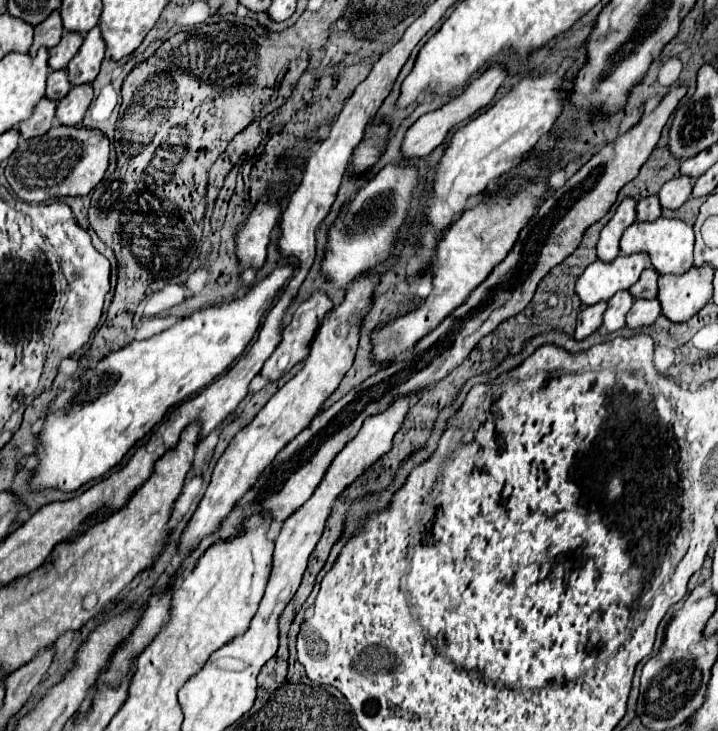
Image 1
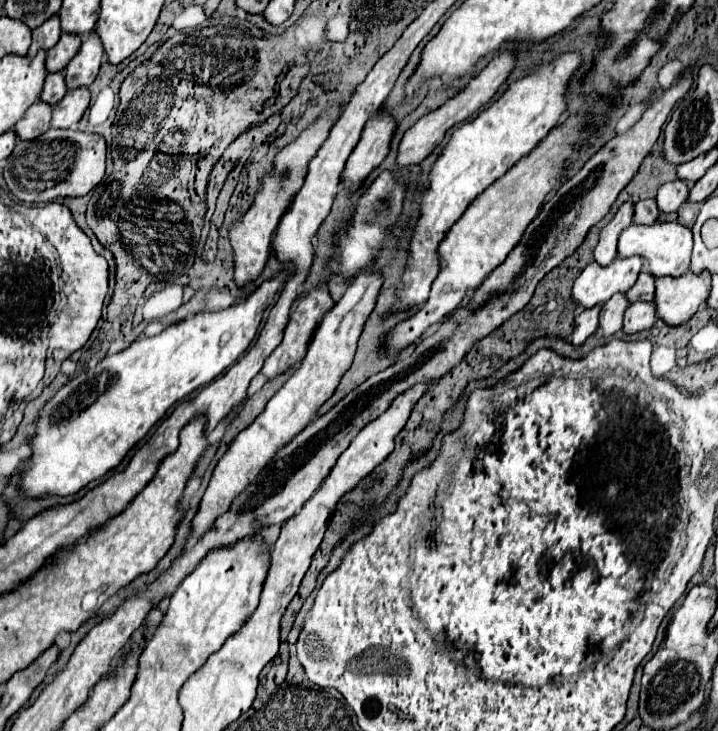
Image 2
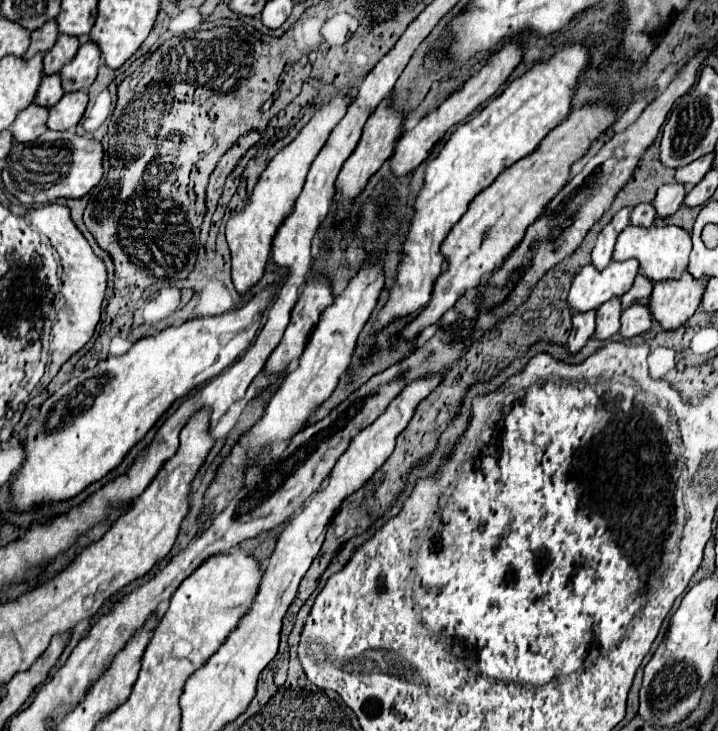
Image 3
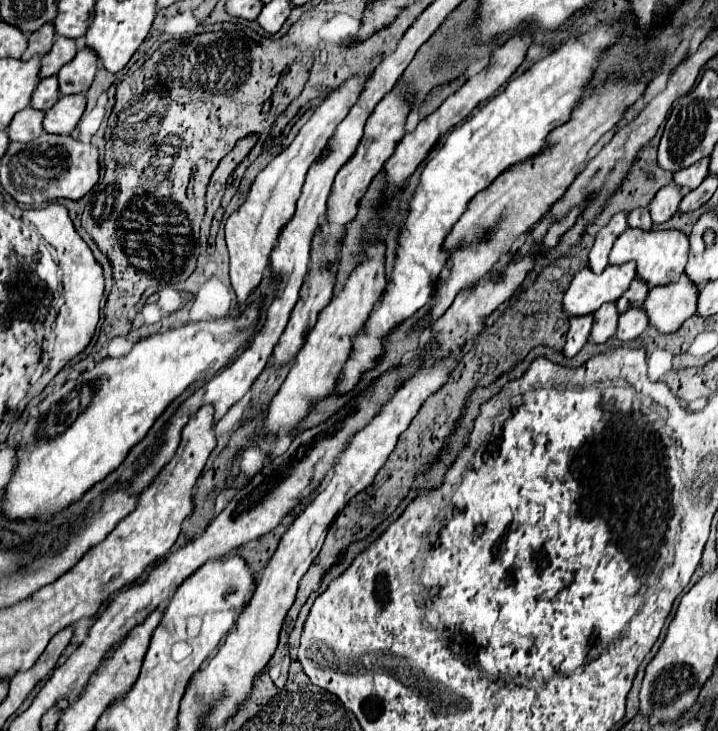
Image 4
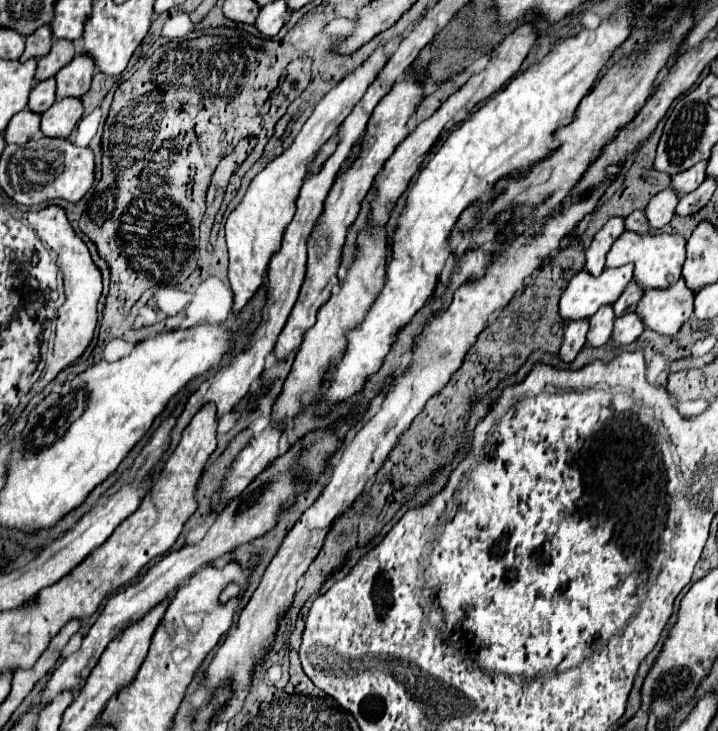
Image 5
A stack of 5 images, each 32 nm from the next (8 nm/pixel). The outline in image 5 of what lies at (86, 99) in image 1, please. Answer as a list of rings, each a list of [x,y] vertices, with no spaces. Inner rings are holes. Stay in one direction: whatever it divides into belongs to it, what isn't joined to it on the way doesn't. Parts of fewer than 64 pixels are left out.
[[[80,98],[56,100],[40,118],[40,132],[48,138],[66,138],[82,116]]]

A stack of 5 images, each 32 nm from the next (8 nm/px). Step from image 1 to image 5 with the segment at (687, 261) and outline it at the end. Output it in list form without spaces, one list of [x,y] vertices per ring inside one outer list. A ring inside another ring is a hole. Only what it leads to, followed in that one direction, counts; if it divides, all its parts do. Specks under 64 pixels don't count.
[[[624,232],[606,254],[606,268],[624,266],[626,262],[634,264],[634,282],[642,288],[668,288],[680,280],[682,264],[686,258],[686,240],[682,236],[672,234],[644,234],[638,236],[634,232]]]

